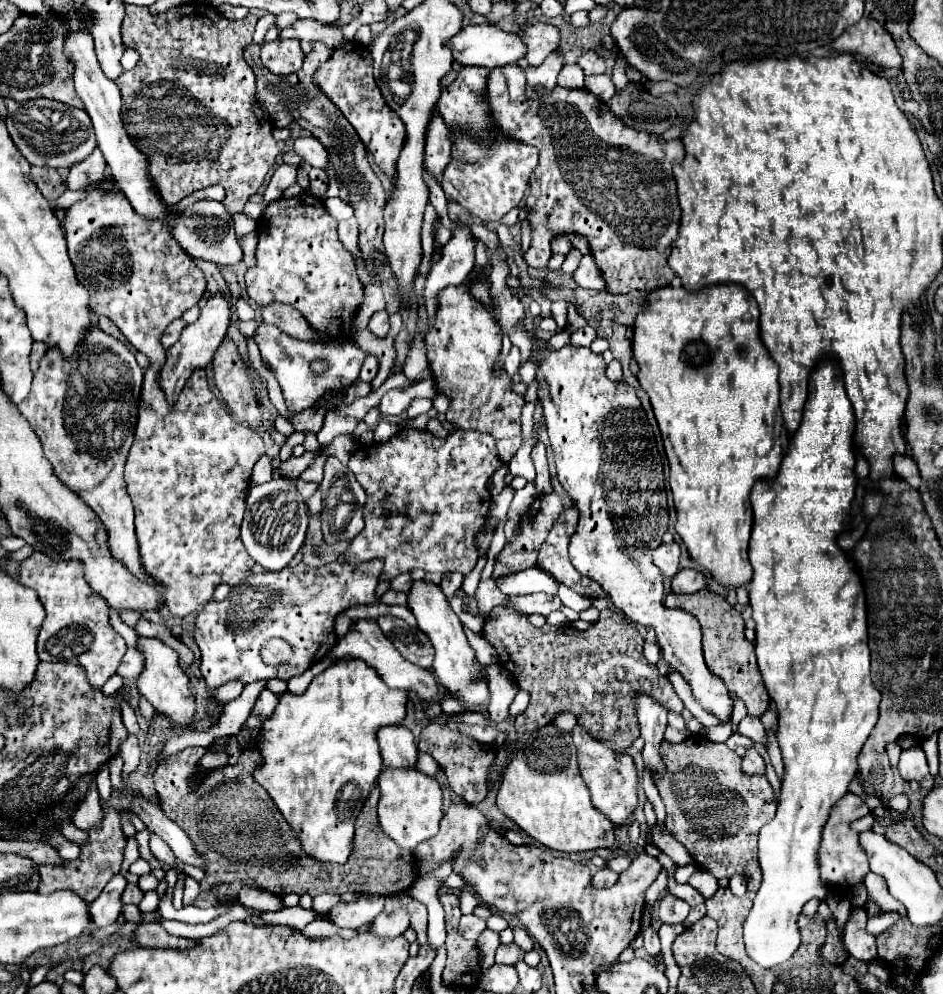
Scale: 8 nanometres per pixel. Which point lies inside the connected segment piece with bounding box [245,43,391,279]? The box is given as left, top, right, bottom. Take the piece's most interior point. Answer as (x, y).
(358, 184)

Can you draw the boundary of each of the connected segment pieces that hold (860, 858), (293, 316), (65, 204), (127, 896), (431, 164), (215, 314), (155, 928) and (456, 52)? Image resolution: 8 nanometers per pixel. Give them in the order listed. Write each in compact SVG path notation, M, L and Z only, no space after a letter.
M845 793L837 805L833 805L829 821L825 823L823 835L821 835L821 849L819 849L819 859L821 859L821 879L825 883L837 883L841 887L853 885L863 881L865 873L869 873L869 861L865 851L859 845L859 833L851 831L851 821L861 819L869 813L869 807L853 793Z
M271 303L261 309L261 319L263 319L263 323L279 327L281 331L285 331L297 339L307 339L307 341L319 339L319 335L307 325L305 317L301 317L301 313L297 309L293 309L291 305Z
M67 189L67 191L55 201L55 209L57 209L57 211L65 211L65 209L69 209L75 201L81 201L81 199L83 199L81 195L83 195L81 191L69 191L69 189Z
M129 883L127 885L127 889L123 891L123 903L133 903L133 905L139 905L141 903L141 899L143 899L143 891L137 887L137 885L133 885L133 883Z
M435 111L425 131L425 165L437 177L451 161L451 133Z
M217 293L205 301L199 321L187 325L183 329L179 341L167 349L167 361L161 367L161 373L157 375L157 383L161 385L161 391L165 393L165 397L169 397L169 405L173 405L173 401L179 397L179 393L185 387L185 383L189 381L191 373L195 369L205 369L213 361L213 355L215 355L219 343L227 335L227 327L229 327L229 303L225 301L223 293Z
M141 923L133 937L135 945L159 947L159 949L189 949L197 945L197 939L183 939L169 935L159 923Z
M491 23L467 25L445 45L461 65L485 69L503 67L525 57L525 43L515 33L505 33Z

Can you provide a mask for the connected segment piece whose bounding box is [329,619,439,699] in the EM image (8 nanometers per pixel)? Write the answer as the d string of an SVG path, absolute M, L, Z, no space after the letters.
M357 619L351 629L337 641L337 645L329 651L329 657L333 659L361 659L365 661L369 667L377 669L377 673L383 677L383 681L389 685L389 687L397 687L397 689L405 689L405 691L411 691L411 693L417 693L419 697L435 697L439 695L439 685L435 683L433 675L409 661L405 661L401 657L401 653L397 653L397 649L391 645L391 641L381 633L377 621L373 619Z

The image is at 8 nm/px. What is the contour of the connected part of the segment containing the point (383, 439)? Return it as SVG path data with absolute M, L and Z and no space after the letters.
M381 421L377 425L377 429L373 431L374 433L374 442L375 443L387 443L395 433L399 431L397 423L391 423L391 421Z

